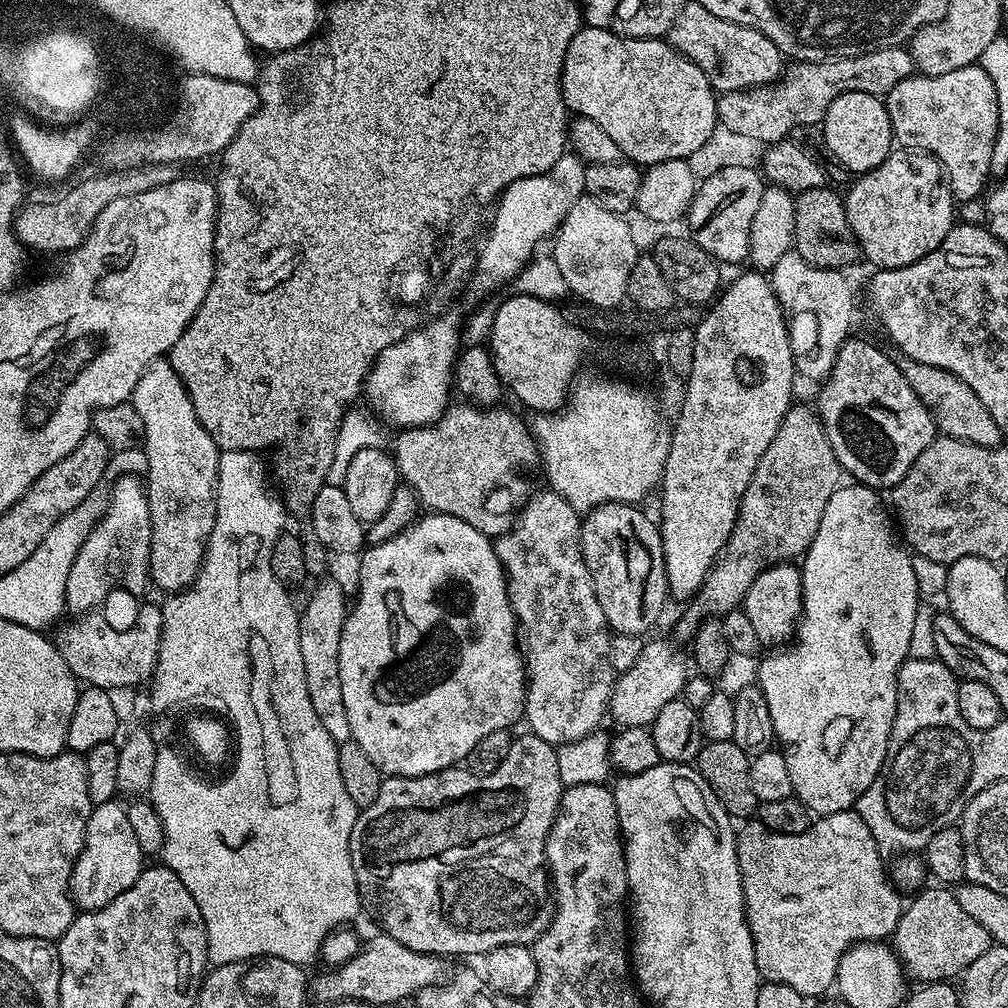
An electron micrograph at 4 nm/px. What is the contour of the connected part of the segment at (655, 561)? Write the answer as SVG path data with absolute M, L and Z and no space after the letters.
M599 504L581 519L580 549L609 629L643 637L659 622L670 593L659 527L640 510L635 504Z

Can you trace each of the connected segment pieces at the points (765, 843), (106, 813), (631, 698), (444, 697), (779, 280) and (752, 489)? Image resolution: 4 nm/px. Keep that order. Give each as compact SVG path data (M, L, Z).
M852 810L831 812L828 816L820 816L812 827L806 829L802 834L794 834L793 836L771 832L765 824L753 822L753 824L746 825L737 836L734 836L734 843L736 857L738 858L738 870L742 874L744 918L748 921L748 929L754 942L754 958L758 962L761 981L790 986L793 990L798 990L798 994L802 994L806 998L820 996L827 988L831 989L835 985L838 962L853 944L880 942L895 933L896 923L900 921L902 911L902 900L900 904L901 893L890 879L889 873L888 876L884 873L883 858L885 859L885 857L882 855L882 850L876 845L876 838L873 836L871 827L863 815Z
M116 800L95 805L86 826L84 848L72 866L70 895L77 909L91 910L114 902L122 890L130 890L130 886L134 886L146 867L144 860L146 853L138 846L138 838L134 838L127 807Z
M649 639L642 654L638 654L638 662L634 662L630 670L615 677L612 696L608 699L608 712L620 723L621 729L648 728L654 722L658 710L673 703L683 693L684 684L690 675L690 664L684 661L683 654L675 648L677 645L672 644Z
M439 514L424 515L428 516L422 517L417 524L409 523L402 532L397 536L391 537L388 541L371 545L361 555L361 580L358 593L354 598L356 599L356 605L354 603L351 605L348 618L344 621L342 642L338 650L338 674L342 678L342 702L346 702L346 718L350 718L352 739L356 741L358 746L362 746L362 750L366 750L366 754L370 754L370 758L374 758L374 762L379 766L381 773L388 776L429 776L431 772L440 772L443 768L451 768L459 765L461 762L467 761L470 750L474 750L474 746L478 746L478 742L482 742L482 738L503 733L505 730L508 730L511 724L516 724L519 720L521 723L524 716L524 699L528 696L526 660L522 655L521 641L518 639L518 621L512 609L510 598L508 597L508 578L504 575L504 568L500 564L500 559L496 557L493 541L481 534L478 530L474 530L474 526L470 526L470 522L462 522L462 518L441 516Z
M794 250L782 254L782 258L778 258L778 262L770 269L772 289L780 302L781 312L784 313L795 369L799 375L801 373L810 380L816 380L815 382L826 380L832 372L834 358L842 343L840 331L852 320L852 292L848 289L844 276L843 271L834 268L815 268Z
M793 403L782 418L778 434L774 434L774 442L766 446L766 454L762 454L750 486L746 486L746 494L740 499L740 515L722 555L713 563L694 602L680 616L675 639L691 641L706 618L737 611L744 603L750 582L769 562L792 562L803 557L814 534L818 534L826 502L841 487L840 476L840 463L836 461L817 409Z

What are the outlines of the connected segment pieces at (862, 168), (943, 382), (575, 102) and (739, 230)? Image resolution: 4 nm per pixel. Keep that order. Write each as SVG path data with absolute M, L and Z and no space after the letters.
M843 92L830 102L822 121L824 144L836 155L836 160L852 174L869 172L880 165L894 151L892 123L888 105L881 97L862 92Z
M904 358L899 361L899 365L906 382L910 382L914 394L918 394L920 401L928 407L933 422L943 435L988 447L999 447L1003 443L1004 437L994 418L990 418L986 406L982 406L982 401L978 399L978 394L974 394L974 390L970 390L970 386L962 378L950 374L950 370L926 366L917 360Z
M581 27L580 32L574 34L574 38L570 42L570 50L566 50L566 58L560 75L560 85L564 95L564 105L568 107L569 113L590 118L590 122L598 122L598 126L602 126L603 132L611 138L614 146L618 146L621 157L637 166L651 166L662 162L670 162L671 160L688 160L689 156L694 154L700 146L705 145L707 139L714 133L718 123L716 119L717 93L713 89L711 79L702 69L694 66L694 62L690 62L690 58L686 58L681 52L674 50L667 39L664 38L639 40L638 38L620 36L612 31L611 27Z
M727 166L712 177L701 179L686 217L691 240L702 246L702 250L706 250L706 254L710 254L721 265L745 263L750 250L750 226L754 222L754 213L758 211L758 202L762 202L765 187L765 177L756 168L746 166Z

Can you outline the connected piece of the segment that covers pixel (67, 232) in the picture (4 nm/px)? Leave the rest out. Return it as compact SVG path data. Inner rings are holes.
M142 164L139 168L108 170L105 173L105 176L92 176L89 180L82 181L77 188L62 193L57 200L48 200L45 204L25 203L17 212L14 221L16 239L25 249L67 254L84 243L98 214L102 214L102 210L106 210L106 206L110 206L114 198L154 190L158 186L168 184L177 179L178 168L174 164Z

